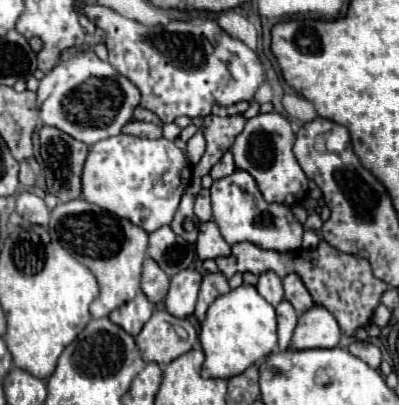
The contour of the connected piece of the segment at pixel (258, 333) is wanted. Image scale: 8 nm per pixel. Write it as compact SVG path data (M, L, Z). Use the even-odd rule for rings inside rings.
M240 285L226 295L220 295L208 307L206 319L200 327L200 343L206 355L202 377L234 377L276 349L278 339L274 307L264 297L260 297L254 285Z

